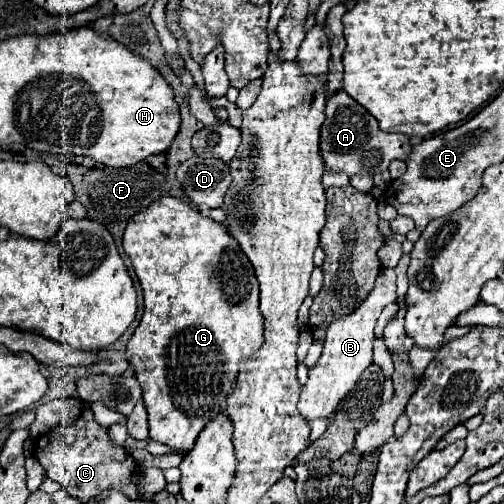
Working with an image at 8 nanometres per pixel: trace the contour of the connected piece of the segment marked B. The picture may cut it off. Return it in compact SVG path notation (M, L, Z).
M382 268L376 278L376 286L370 296L346 318L334 320L328 328L324 340L324 352L316 366L308 372L308 382L302 386L298 412L300 416L310 422L316 418L330 418L340 404L340 400L356 386L356 380L372 362L372 342L374 342L374 326L380 312L396 302L396 274L392 268Z

